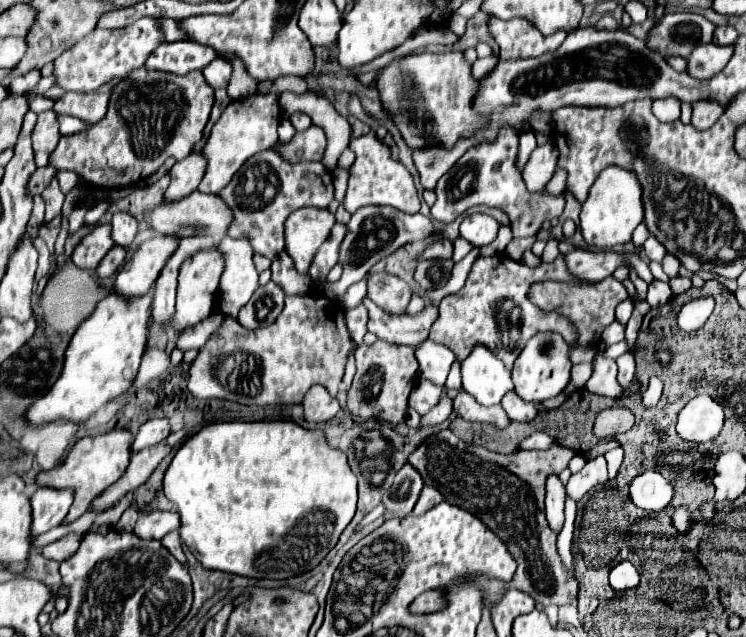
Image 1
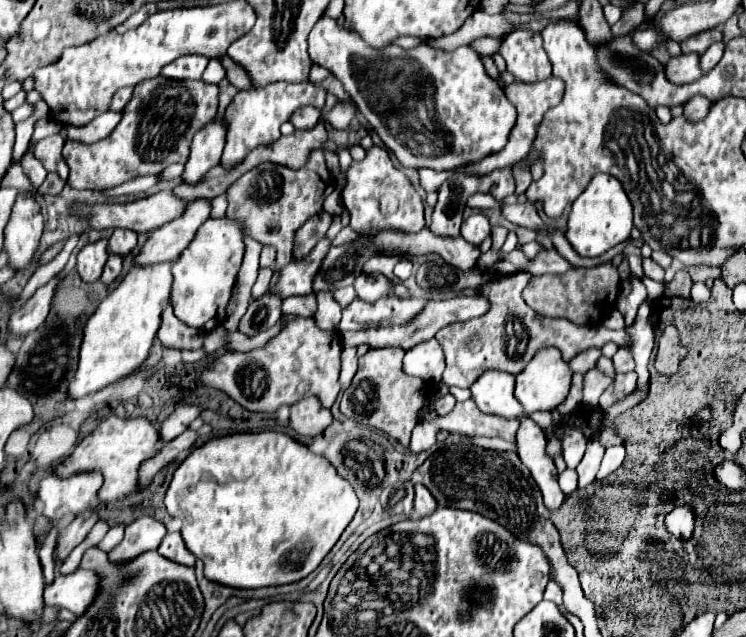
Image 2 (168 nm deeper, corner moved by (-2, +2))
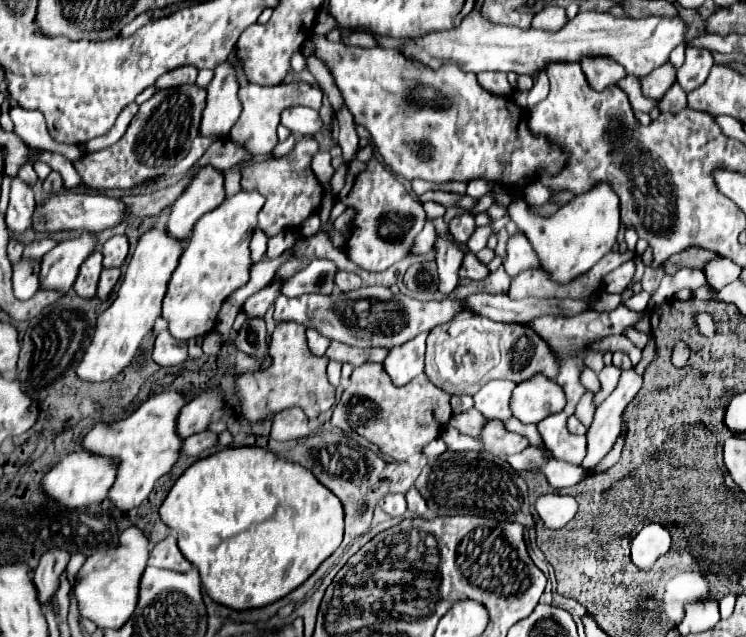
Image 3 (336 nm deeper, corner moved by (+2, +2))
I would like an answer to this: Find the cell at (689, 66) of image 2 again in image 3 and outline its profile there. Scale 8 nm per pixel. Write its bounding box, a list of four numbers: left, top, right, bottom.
[641,61,677,99]

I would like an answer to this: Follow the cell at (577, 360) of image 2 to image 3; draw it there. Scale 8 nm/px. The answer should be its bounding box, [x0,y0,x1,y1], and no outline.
[581,367,601,393]

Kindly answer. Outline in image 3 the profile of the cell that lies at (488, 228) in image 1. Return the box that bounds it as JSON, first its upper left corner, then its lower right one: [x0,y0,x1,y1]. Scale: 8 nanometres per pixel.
[449,213,475,243]

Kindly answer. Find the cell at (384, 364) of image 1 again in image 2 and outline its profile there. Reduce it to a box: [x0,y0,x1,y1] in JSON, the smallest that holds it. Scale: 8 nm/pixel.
[341,347,429,447]

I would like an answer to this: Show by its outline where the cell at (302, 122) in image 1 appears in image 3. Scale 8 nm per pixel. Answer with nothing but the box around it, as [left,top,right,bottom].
[281,107,323,135]

